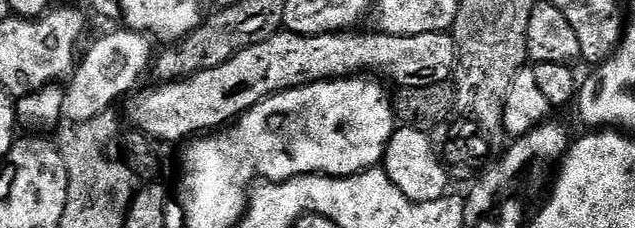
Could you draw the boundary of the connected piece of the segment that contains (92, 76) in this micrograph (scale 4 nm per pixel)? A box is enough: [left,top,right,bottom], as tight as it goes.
[63,27,155,119]

